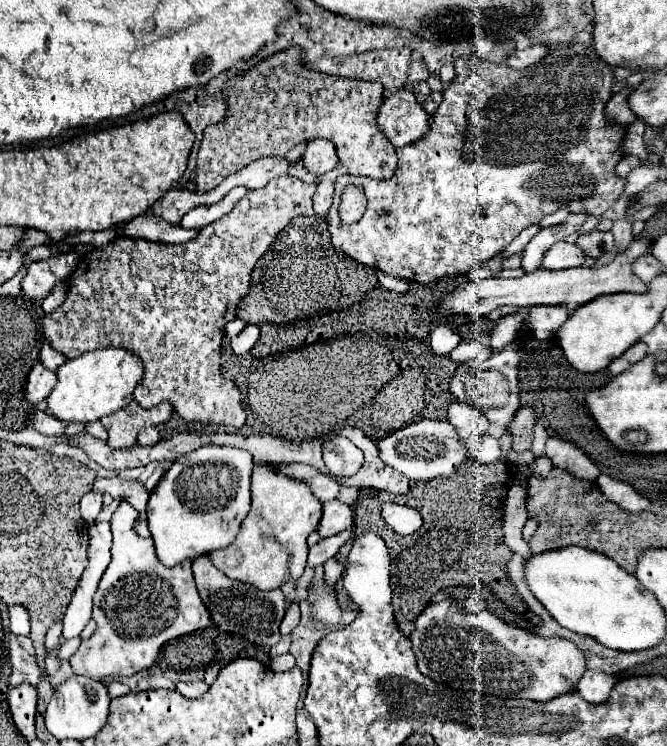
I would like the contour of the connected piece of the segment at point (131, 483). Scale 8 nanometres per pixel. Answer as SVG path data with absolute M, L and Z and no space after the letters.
M97 478L93 484L97 492L109 492L111 496L119 496L123 502L135 506L135 510L145 512L149 490L139 480L125 480L125 478Z

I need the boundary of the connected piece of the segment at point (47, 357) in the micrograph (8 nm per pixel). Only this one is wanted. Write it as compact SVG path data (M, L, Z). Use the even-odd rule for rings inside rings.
M49 342L43 344L43 350L41 350L41 364L43 364L45 368L57 370L57 368L59 368L61 364L65 364L65 362L67 362L67 358L65 358L63 354L55 352L55 350L49 346Z

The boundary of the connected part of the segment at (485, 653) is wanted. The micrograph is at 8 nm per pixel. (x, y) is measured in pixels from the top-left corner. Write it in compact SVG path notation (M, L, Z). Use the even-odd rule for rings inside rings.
M457 600L429 604L409 634L419 670L437 684L499 698L545 702L571 692L587 670L583 652L565 638L543 638L495 620L491 612L469 614Z

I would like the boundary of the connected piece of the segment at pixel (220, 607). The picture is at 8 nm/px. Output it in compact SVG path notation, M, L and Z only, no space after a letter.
M201 556L193 560L193 578L197 584L197 590L201 594L201 600L211 612L213 622L225 630L225 632L235 632L247 638L249 642L255 642L259 646L273 646L279 642L279 624L285 616L285 596L283 592L277 590L255 590L253 586L247 586L243 582L233 582L229 580L221 570L217 570L211 562L209 556Z

